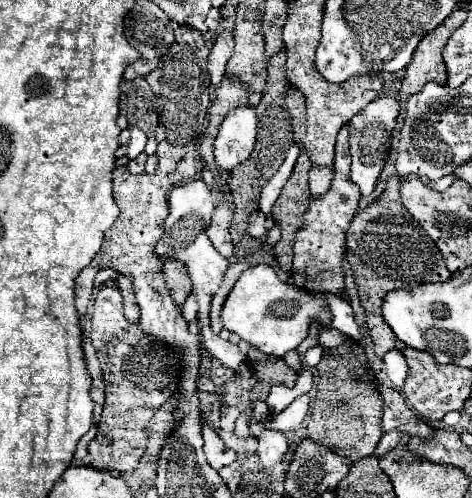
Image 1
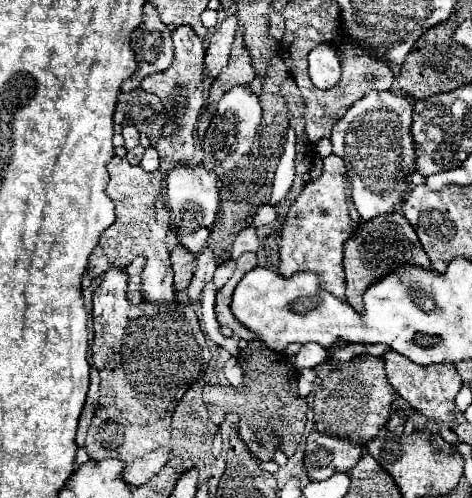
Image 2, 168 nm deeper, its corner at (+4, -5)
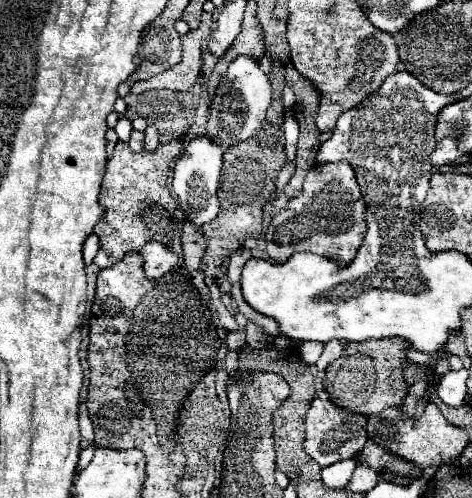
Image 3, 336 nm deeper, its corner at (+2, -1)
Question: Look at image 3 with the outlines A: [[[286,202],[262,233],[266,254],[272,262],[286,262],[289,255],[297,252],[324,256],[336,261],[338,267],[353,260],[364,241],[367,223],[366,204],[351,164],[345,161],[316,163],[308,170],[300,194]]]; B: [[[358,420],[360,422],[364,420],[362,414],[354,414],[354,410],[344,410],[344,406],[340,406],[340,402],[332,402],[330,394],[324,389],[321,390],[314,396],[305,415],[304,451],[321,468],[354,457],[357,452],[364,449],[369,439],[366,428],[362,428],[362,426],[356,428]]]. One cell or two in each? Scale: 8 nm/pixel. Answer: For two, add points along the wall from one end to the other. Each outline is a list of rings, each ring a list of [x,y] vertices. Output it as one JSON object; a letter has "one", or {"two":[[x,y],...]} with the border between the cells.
{"A":"one","B":"one"}

